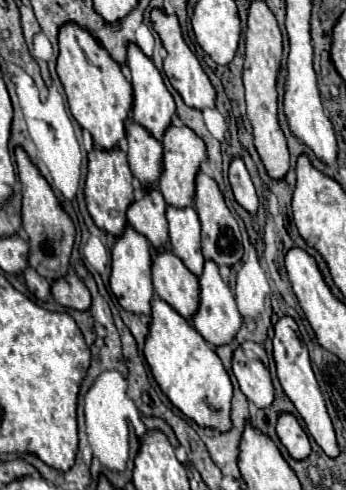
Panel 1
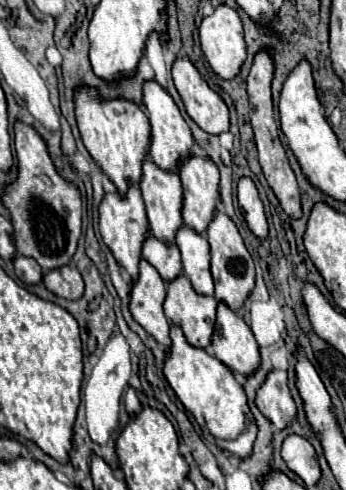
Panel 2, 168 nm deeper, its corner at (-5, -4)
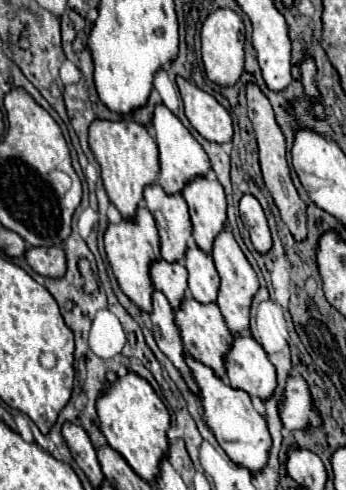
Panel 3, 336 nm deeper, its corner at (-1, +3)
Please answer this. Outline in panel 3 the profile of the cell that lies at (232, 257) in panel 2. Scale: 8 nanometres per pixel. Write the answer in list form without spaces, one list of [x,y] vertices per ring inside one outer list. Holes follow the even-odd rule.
[[[225,226],[219,236],[213,242],[213,250],[211,250],[215,268],[221,276],[221,286],[219,286],[219,296],[217,296],[217,304],[223,312],[223,318],[231,330],[231,334],[241,334],[249,330],[249,308],[251,308],[251,300],[259,290],[259,280],[257,274],[253,272],[253,266],[249,264],[249,260],[245,258],[243,250],[239,248],[239,244],[233,238],[233,232]]]

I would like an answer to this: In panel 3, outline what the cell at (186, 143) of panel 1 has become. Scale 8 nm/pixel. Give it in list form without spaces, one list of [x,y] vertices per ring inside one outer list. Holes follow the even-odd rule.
[[[197,176],[185,184],[181,194],[189,204],[193,238],[201,250],[209,252],[215,236],[223,230],[223,224],[227,220],[223,186],[217,180]]]

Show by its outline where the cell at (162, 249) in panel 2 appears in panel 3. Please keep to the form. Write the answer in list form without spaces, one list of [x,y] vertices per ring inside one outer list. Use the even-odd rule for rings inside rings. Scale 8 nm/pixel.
[[[163,258],[151,262],[151,280],[159,288],[173,308],[179,308],[179,302],[187,292],[187,270],[181,262],[167,262]]]

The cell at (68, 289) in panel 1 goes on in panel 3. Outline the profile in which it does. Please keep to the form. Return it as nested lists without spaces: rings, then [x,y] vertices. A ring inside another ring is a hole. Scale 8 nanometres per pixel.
[[[27,248],[25,258],[29,266],[47,278],[63,278],[67,272],[67,258],[63,248]]]

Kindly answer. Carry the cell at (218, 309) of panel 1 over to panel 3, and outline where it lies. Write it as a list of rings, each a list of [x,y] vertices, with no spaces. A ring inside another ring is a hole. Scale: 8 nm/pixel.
[[[247,334],[233,336],[233,344],[225,354],[225,370],[233,388],[241,388],[261,400],[271,396],[277,386],[275,368],[265,350]]]

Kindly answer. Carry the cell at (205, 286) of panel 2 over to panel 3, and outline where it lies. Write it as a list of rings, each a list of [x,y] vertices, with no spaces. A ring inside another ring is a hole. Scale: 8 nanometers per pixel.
[[[189,244],[185,252],[185,268],[189,272],[189,292],[199,302],[215,302],[219,292],[219,274],[213,260],[197,244]]]

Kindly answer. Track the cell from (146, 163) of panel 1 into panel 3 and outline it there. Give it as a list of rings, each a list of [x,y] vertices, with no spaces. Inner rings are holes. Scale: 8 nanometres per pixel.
[[[149,184],[143,190],[143,206],[157,222],[161,258],[167,262],[181,260],[191,240],[191,220],[181,192],[169,196],[159,184]]]

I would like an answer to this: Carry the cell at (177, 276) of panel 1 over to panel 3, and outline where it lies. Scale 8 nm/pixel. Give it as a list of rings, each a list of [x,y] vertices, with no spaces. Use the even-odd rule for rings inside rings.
[[[187,296],[187,298],[181,300],[181,306],[175,310],[175,324],[179,328],[185,350],[195,360],[203,362],[205,366],[211,366],[217,372],[217,376],[223,378],[225,376],[225,372],[223,372],[223,352],[227,352],[227,348],[231,346],[233,334],[229,332],[225,320],[223,320],[223,314],[219,312],[219,306],[215,302],[201,304],[195,298]]]

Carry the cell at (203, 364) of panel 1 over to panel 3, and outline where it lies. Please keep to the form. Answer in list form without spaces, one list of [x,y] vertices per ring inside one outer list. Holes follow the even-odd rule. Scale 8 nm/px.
[[[185,352],[185,362],[187,362],[187,366],[193,374],[193,380],[197,384],[197,390],[199,390],[197,396],[201,400],[201,414],[203,414],[205,424],[213,430],[213,434],[219,442],[229,442],[229,444],[219,444],[219,446],[225,450],[225,454],[233,462],[249,468],[251,472],[263,468],[263,464],[267,464],[267,456],[269,456],[269,448],[271,448],[271,434],[267,430],[265,418],[253,408],[249,394],[225,384],[215,374],[213,368],[191,358],[187,352]]]

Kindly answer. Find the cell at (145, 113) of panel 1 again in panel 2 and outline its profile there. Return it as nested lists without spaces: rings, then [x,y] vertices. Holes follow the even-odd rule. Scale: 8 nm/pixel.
[[[147,81],[145,89],[143,89],[143,103],[149,111],[149,123],[151,123],[151,147],[149,147],[149,157],[151,161],[169,173],[177,173],[179,171],[179,163],[187,157],[193,155],[191,147],[195,143],[189,125],[185,123],[185,119],[179,113],[179,107],[175,105],[175,101],[171,99],[171,95],[167,91],[161,89],[161,85],[157,81]]]

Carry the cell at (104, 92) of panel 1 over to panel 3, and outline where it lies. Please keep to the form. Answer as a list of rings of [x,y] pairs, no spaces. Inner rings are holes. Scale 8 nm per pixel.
[[[95,120],[89,126],[89,146],[101,166],[101,178],[111,202],[123,218],[131,218],[139,206],[143,188],[153,184],[159,174],[155,140],[149,136],[147,128],[135,120]]]

